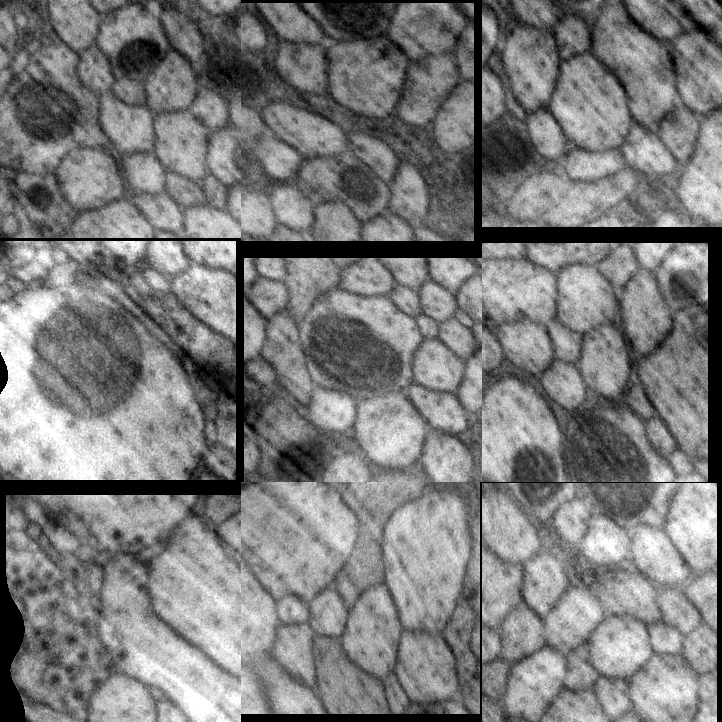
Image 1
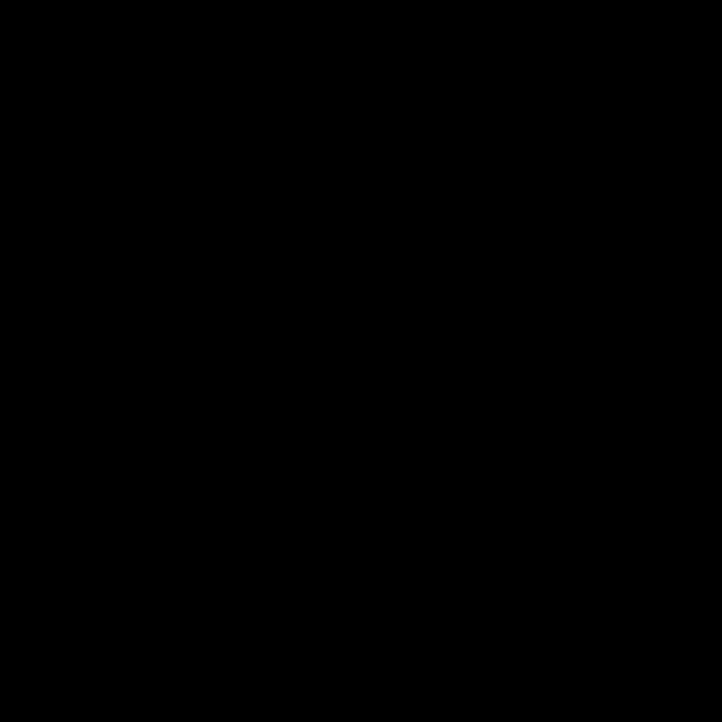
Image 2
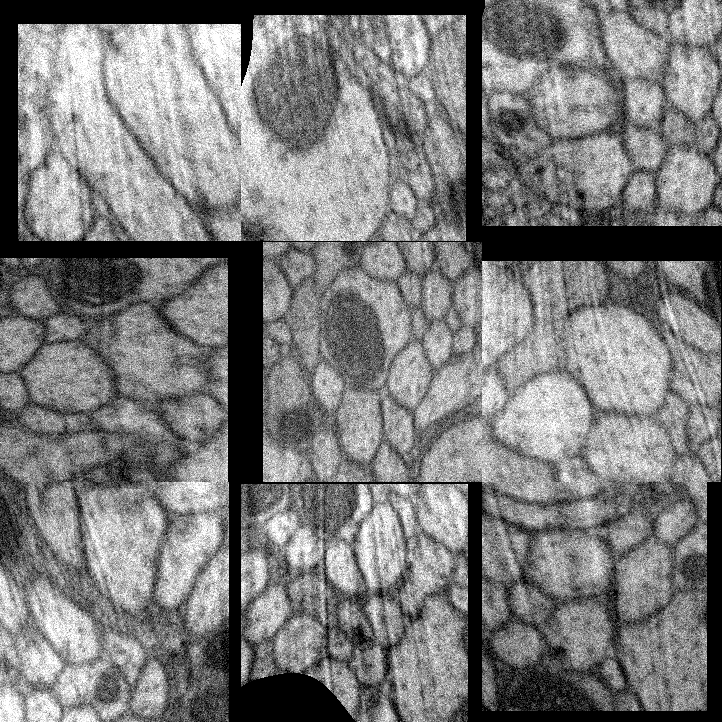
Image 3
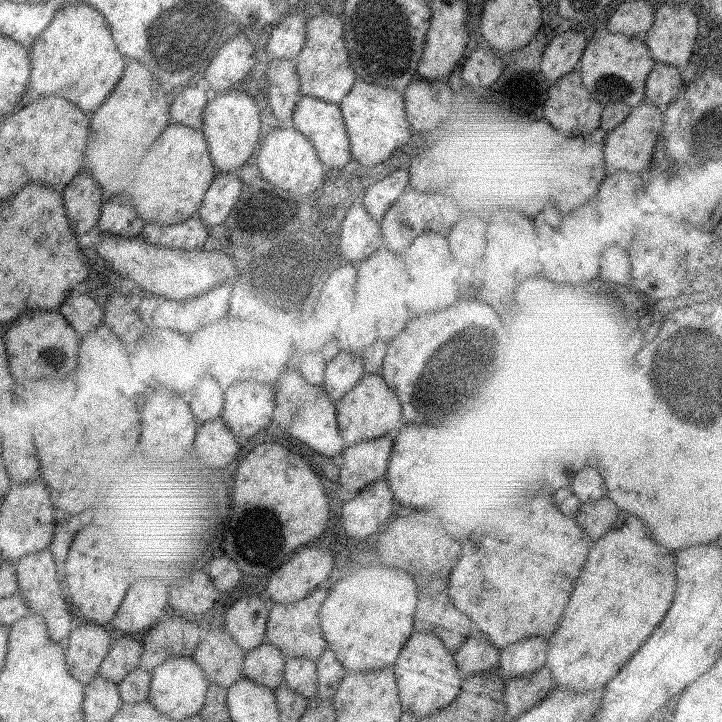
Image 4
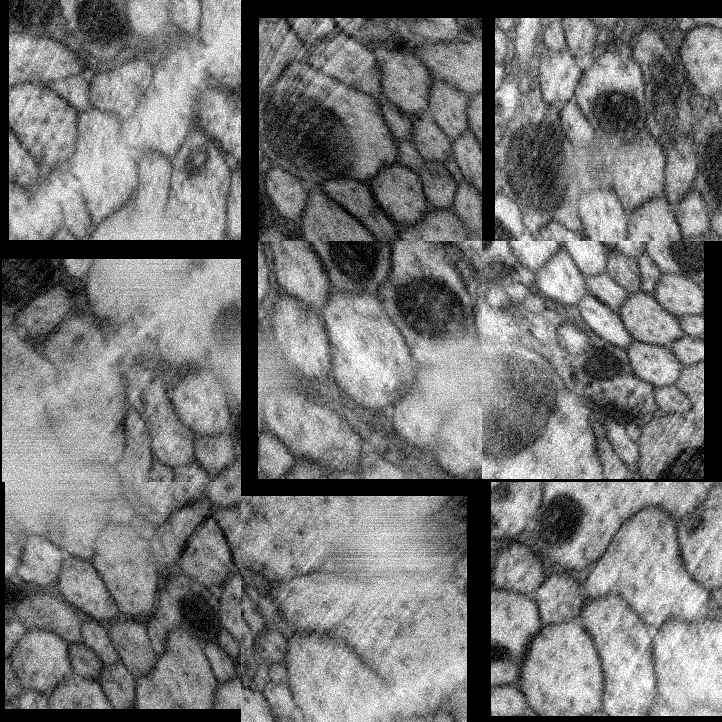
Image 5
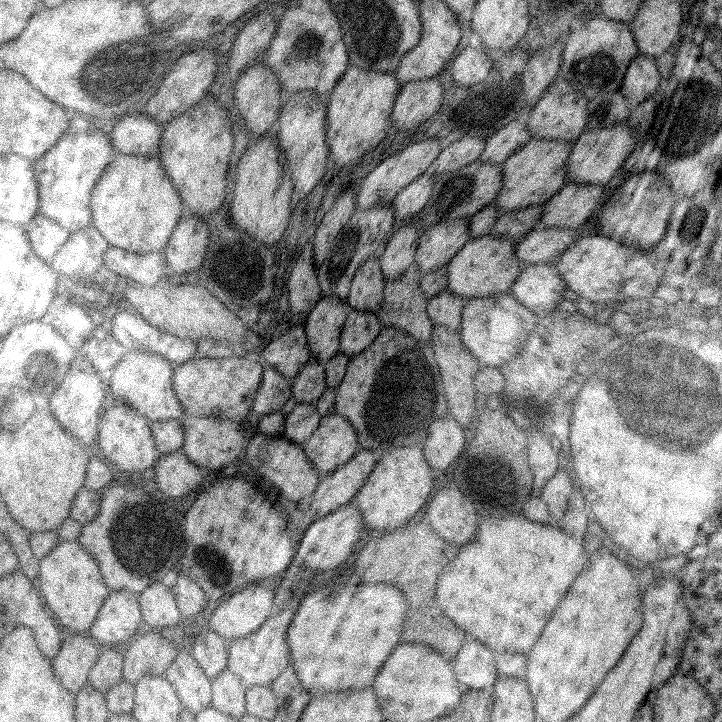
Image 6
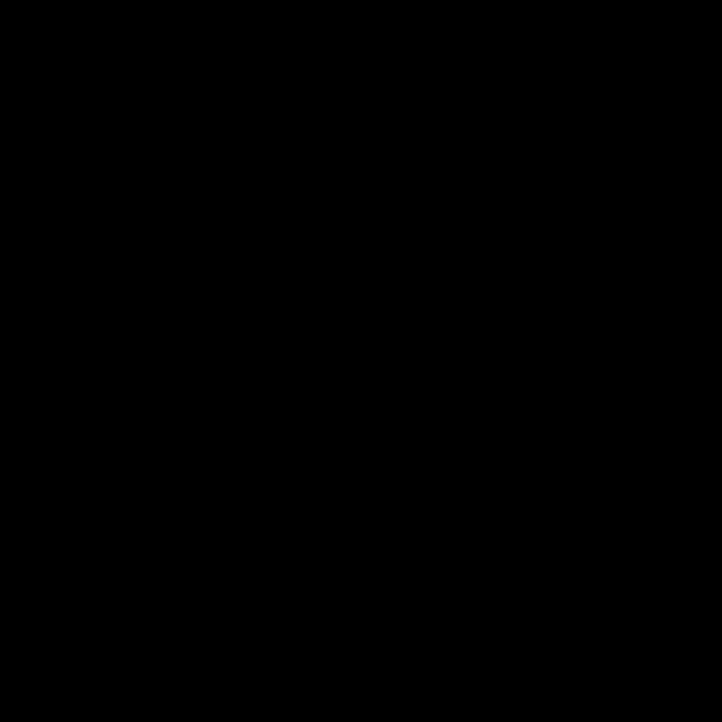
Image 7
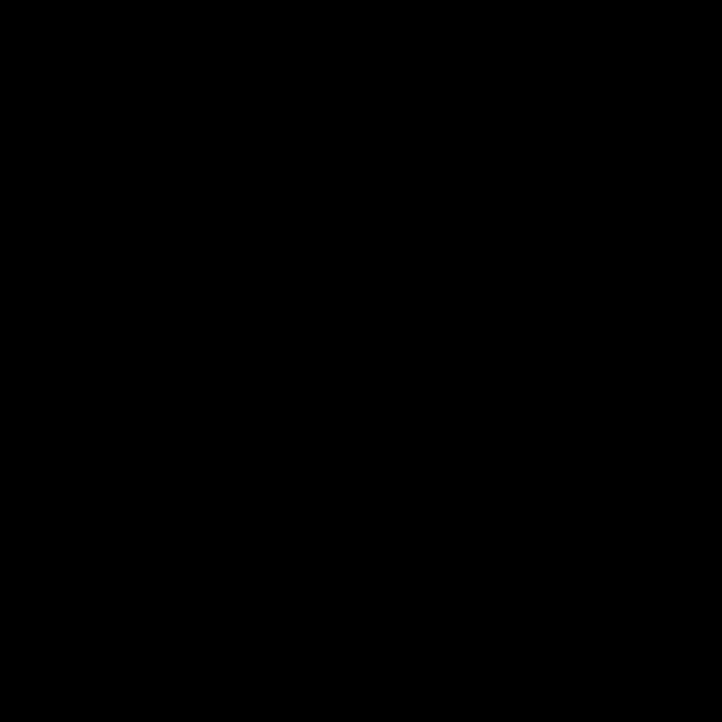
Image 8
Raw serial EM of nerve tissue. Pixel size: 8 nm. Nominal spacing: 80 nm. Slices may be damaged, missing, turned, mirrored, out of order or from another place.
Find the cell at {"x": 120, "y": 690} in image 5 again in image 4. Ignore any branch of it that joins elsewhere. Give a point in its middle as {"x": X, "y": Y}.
{"x": 101, "y": 699}

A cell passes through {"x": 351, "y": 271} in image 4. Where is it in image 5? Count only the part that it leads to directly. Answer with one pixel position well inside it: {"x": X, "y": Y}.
{"x": 448, "y": 104}

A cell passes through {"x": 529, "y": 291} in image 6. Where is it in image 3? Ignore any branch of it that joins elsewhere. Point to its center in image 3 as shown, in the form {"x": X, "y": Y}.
{"x": 639, "y": 193}

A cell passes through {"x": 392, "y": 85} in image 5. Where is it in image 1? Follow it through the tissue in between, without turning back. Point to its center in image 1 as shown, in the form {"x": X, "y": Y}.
{"x": 389, "y": 236}

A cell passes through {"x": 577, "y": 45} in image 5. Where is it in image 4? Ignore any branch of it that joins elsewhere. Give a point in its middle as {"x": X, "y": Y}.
{"x": 633, "y": 18}

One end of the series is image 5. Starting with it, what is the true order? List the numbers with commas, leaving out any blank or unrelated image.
5, 6, 1, 3, 4

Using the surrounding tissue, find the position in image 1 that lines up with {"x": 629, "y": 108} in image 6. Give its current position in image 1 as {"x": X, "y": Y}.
{"x": 107, "y": 96}

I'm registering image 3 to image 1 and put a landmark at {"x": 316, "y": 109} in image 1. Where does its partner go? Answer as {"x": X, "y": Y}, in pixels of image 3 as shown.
{"x": 81, "y": 605}

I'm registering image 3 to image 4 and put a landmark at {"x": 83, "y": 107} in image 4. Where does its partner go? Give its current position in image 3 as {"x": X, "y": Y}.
{"x": 216, "y": 340}

